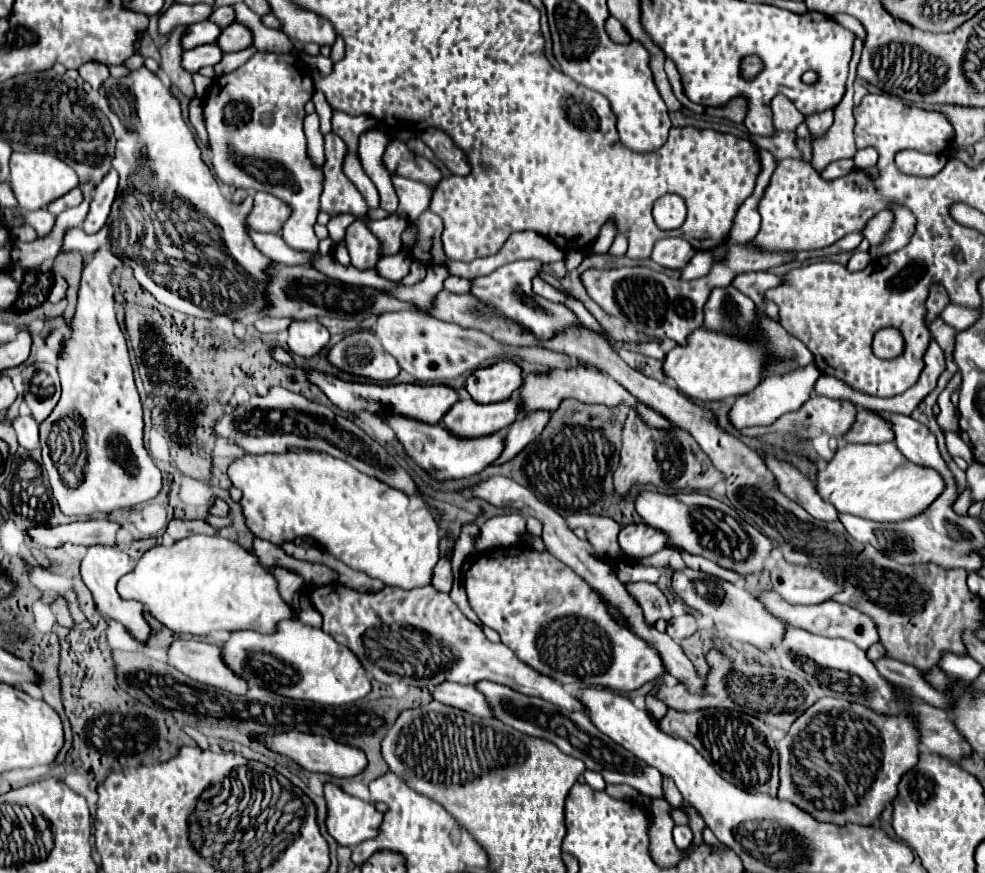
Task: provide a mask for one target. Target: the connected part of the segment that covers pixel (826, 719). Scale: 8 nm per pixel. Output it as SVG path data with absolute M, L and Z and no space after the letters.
M823 697L791 725L787 737L779 741L779 755L781 751L785 751L785 763L779 761L779 765L783 765L779 771L779 799L793 801L797 807L809 811L819 821L829 821L835 825L845 825L847 821L873 825L883 807L895 799L901 775L917 763L917 739L917 729L905 715L885 717L855 703L843 703L835 701L833 697Z

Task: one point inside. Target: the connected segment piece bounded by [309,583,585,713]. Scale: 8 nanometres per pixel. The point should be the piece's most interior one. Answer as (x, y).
(420, 637)

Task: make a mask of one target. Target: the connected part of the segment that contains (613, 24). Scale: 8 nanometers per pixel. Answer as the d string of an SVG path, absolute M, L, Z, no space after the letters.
M609 17L605 23L607 35L615 41L615 43L631 43L631 37L625 33L625 29L619 25L619 21L615 17Z

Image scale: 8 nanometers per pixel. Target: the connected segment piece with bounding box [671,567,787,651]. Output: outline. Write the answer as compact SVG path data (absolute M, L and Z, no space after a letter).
M685 567L685 569L675 569L671 587L673 587L673 593L681 597L689 607L697 609L701 615L711 617L721 637L751 643L761 651L771 651L777 645L777 641L785 637L785 629L787 629L785 621L771 617L771 613L765 609L765 605L757 597L753 597L749 591L741 587L735 587L725 579Z

